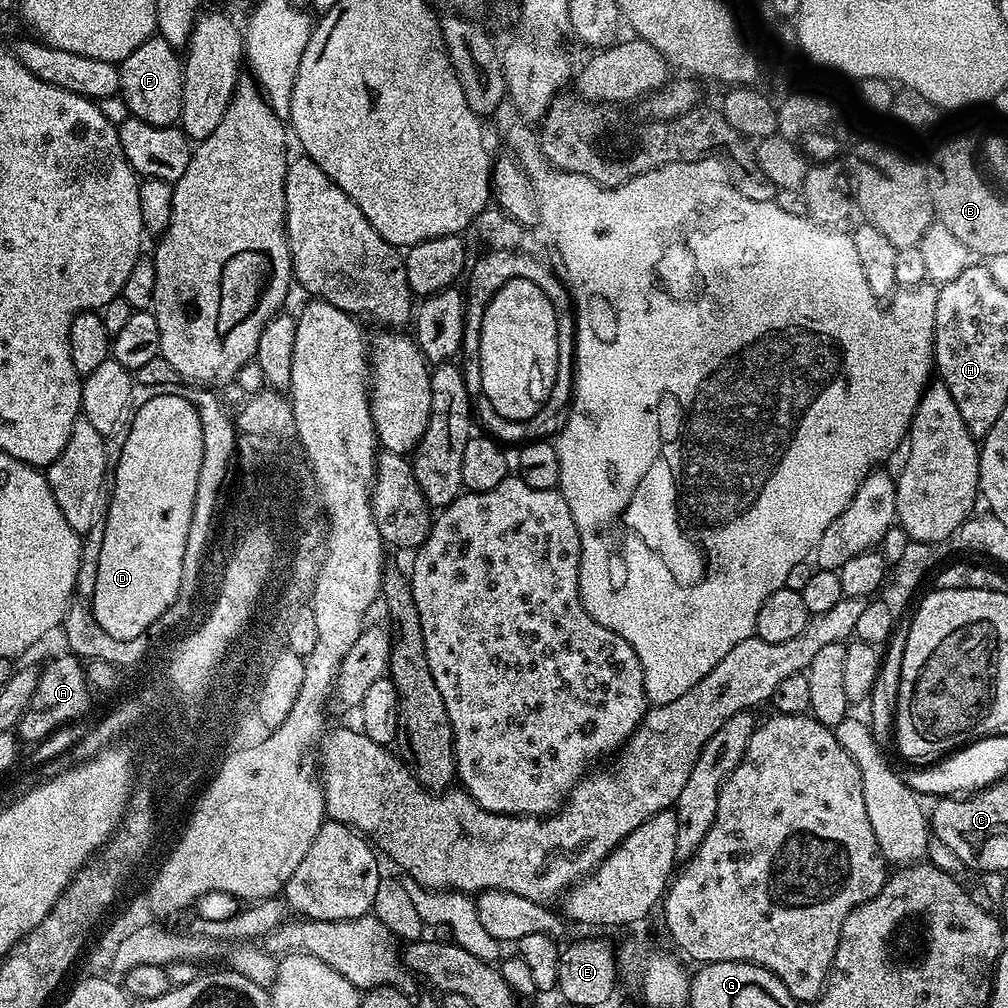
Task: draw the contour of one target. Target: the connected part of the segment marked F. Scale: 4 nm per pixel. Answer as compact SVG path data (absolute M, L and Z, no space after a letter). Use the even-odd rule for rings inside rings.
M153 34L134 54L130 54L121 60L120 69L120 91L119 95L128 107L129 113L136 116L142 122L148 122L150 126L162 126L163 128L173 127L180 119L182 110L182 86L184 85L184 65L177 49L172 48L168 42L158 34Z

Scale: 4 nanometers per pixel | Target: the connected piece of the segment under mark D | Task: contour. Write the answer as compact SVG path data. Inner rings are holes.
M174 394L156 396L145 404L139 405L131 413L131 424L128 427L125 444L122 446L121 457L114 469L114 479L110 489L112 500L109 502L108 512L105 516L105 537L98 545L98 572L94 582L92 610L98 622L99 631L109 636L109 641L118 639L138 639L145 635L147 628L157 623L169 607L177 603L180 596L180 583L182 582L182 562L186 558L186 538L190 534L190 518L194 512L194 494L198 490L198 474L202 470L204 461L204 443L202 442L202 422L198 418L198 410L184 397Z

